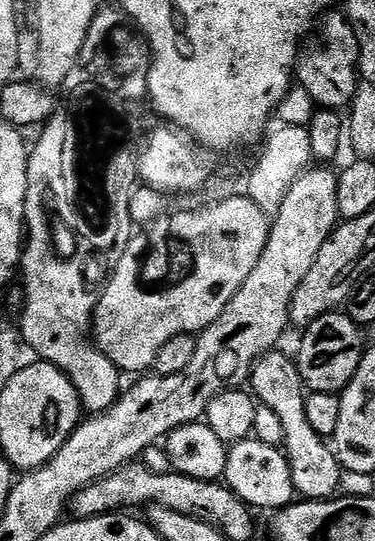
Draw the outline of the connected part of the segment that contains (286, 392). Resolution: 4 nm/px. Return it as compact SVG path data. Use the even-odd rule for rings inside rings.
M272 351L264 355L255 364L255 370L249 378L249 389L257 398L259 405L269 407L281 419L281 427L285 427L285 439L282 448L291 464L291 474L296 494L308 501L325 501L334 498L340 492L339 479L341 466L332 446L324 438L309 427L309 419L305 419L305 403L307 393L301 379L296 358L286 357L280 351Z

